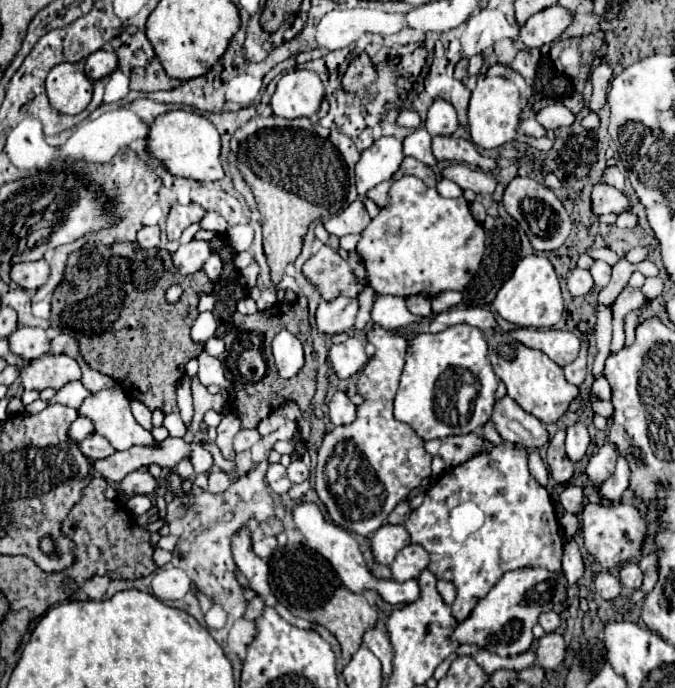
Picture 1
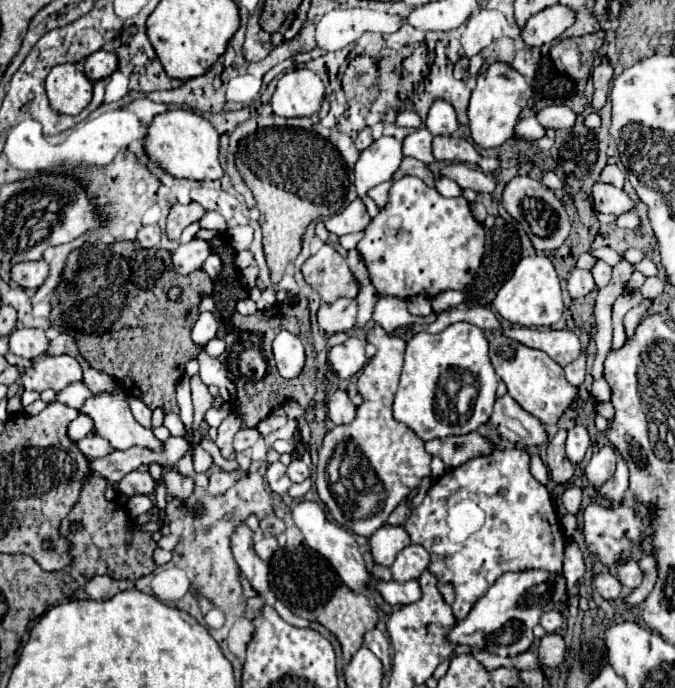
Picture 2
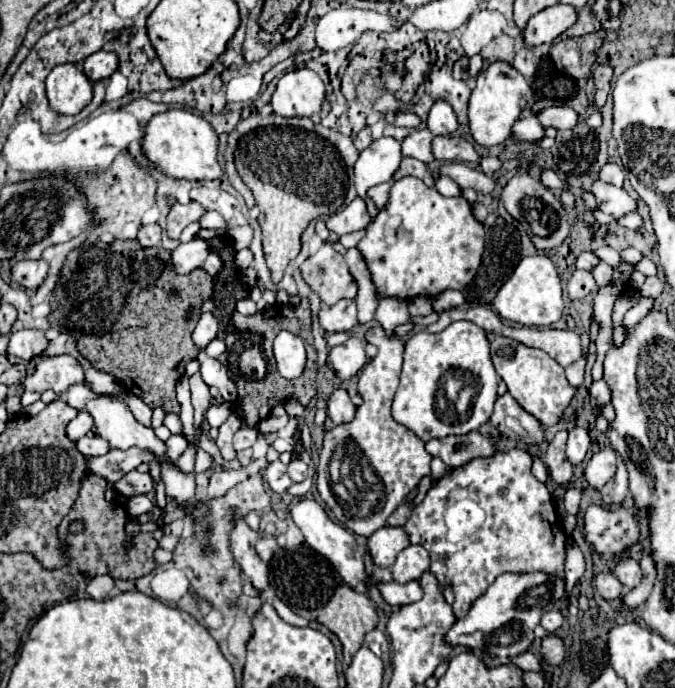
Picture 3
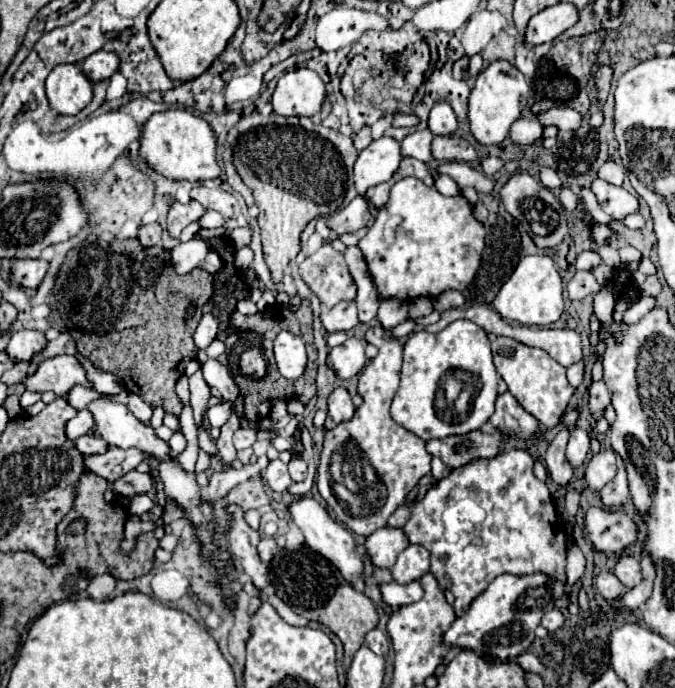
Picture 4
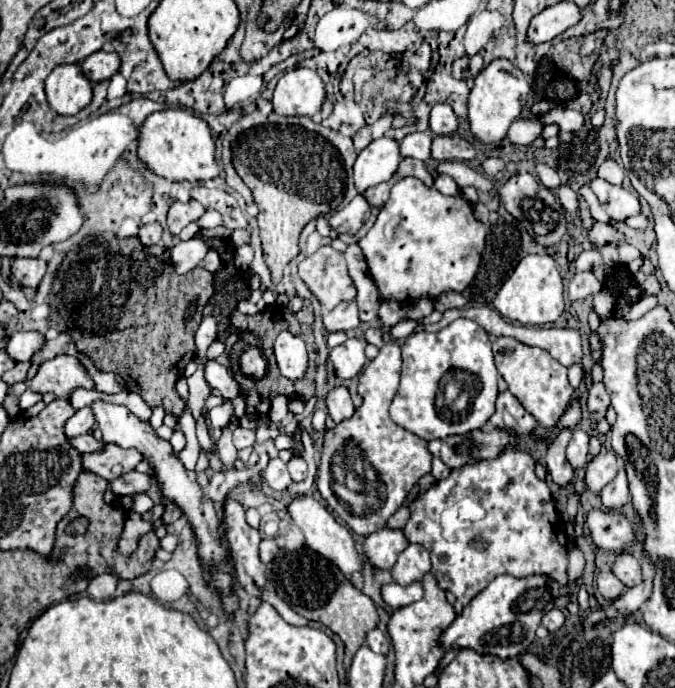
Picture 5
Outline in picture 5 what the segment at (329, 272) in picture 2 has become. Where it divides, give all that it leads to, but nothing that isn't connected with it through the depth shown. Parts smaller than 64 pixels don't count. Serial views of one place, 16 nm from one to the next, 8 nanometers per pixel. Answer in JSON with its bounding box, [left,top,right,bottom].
[298,246,356,310]

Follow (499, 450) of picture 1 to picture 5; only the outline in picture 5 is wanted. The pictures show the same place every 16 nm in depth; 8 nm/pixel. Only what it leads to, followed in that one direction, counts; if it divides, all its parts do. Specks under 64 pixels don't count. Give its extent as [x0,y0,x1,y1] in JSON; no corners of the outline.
[404,448,568,614]

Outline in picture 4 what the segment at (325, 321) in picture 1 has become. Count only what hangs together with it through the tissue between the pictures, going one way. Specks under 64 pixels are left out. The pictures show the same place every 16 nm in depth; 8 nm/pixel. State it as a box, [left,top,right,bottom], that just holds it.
[320,300,358,332]

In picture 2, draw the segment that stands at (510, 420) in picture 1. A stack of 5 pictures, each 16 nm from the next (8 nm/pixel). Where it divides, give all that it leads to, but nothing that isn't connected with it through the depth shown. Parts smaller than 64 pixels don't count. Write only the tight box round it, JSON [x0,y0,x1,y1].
[490,394,548,448]

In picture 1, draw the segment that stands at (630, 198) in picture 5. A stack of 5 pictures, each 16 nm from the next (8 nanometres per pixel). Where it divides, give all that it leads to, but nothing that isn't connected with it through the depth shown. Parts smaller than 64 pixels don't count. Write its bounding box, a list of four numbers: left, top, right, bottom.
[590,184,630,216]

